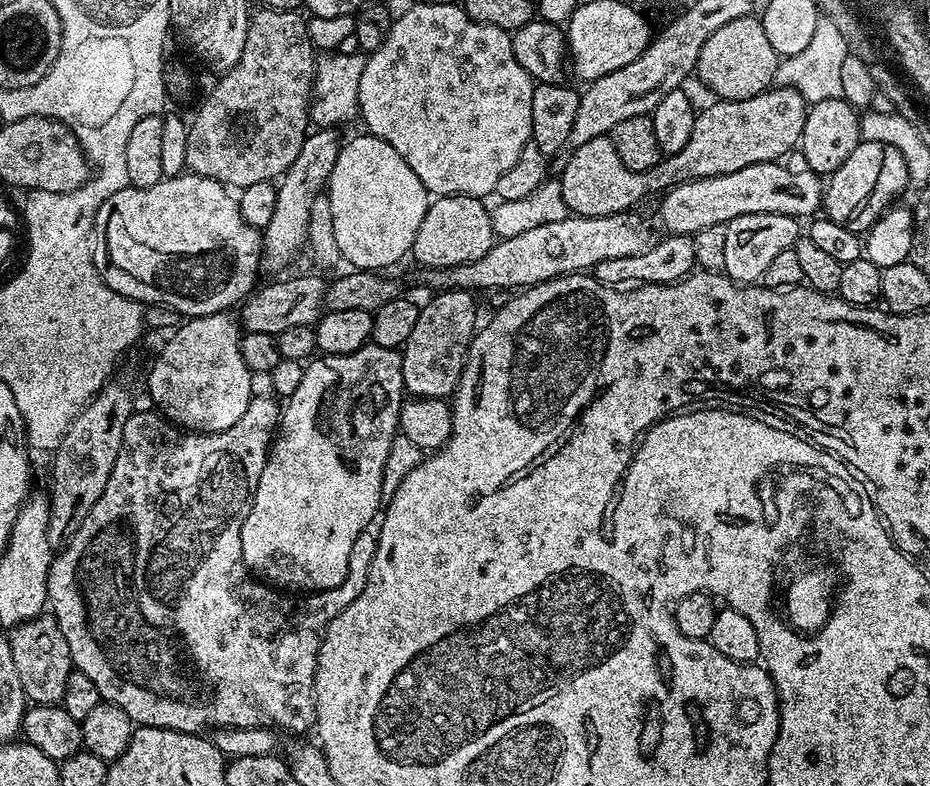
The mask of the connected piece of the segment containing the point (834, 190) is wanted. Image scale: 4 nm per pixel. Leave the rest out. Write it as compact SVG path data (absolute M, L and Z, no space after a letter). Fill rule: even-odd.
M863 140L842 166L829 175L822 210L827 219L862 234L872 227L885 209L895 203L895 196L909 184L908 167L900 151L885 143Z

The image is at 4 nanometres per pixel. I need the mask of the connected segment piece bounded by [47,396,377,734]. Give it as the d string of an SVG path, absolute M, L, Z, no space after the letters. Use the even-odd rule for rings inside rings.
M253 396L252 401L248 403L246 414L242 414L242 418L238 418L238 422L230 426L230 430L203 434L177 428L156 410L133 411L125 424L125 429L122 430L121 449L118 450L117 461L110 471L104 492L94 502L93 508L86 514L85 520L72 539L52 557L48 575L47 607L51 615L55 616L62 635L66 637L66 646L70 646L72 667L94 681L94 686L98 686L101 701L118 706L118 710L126 710L133 725L193 734L204 734L217 728L271 726L281 733L284 731L304 734L300 732L306 731L307 728L309 731L316 723L314 678L324 633L328 631L329 622L338 614L342 614L342 610L346 610L346 606L350 606L350 602L354 602L358 594L362 594L366 578L370 574L370 562L374 562L377 533L369 530L358 534L358 539L354 541L354 546L350 550L350 566L346 578L342 578L342 583L330 590L311 594L289 594L261 582L255 575L250 574L242 559L242 526L248 508L252 505L252 493L258 486L258 478L262 474L264 463L268 460L268 450L272 446L280 423L282 408L275 402L277 403L272 396Z

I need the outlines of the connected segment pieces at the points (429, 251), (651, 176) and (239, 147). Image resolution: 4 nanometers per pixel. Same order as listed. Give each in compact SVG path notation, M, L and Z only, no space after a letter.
M438 196L429 203L426 218L414 234L411 259L421 264L421 269L453 268L478 262L494 243L492 214L487 204L478 196Z
M793 88L769 90L745 100L717 99L712 103L716 104L710 105L709 108L701 107L697 111L694 130L690 133L686 146L682 146L678 154L664 156L649 172L635 172L627 168L622 158L618 158L618 150L614 150L611 135L590 138L590 142L571 149L567 153L569 156L564 169L558 173L562 198L566 202L569 213L573 216L613 216L619 212L635 209L639 200L644 200L647 196L655 197L657 194L663 194L677 184L684 183L685 180L701 180L718 174L734 174L734 170L742 170L742 166L754 166L758 162L783 161L784 155L791 148L793 151L799 145L802 126L806 126L806 114L810 107L808 101L803 100Z
M265 7L248 21L246 46L242 46L242 58L233 68L219 77L212 93L188 124L186 138L186 168L189 173L205 176L239 190L254 186L254 182L275 181L283 177L288 167L298 158L302 142L310 132L309 105L313 95L313 79L316 75L317 57L312 56L314 45L305 17L300 12L275 12Z

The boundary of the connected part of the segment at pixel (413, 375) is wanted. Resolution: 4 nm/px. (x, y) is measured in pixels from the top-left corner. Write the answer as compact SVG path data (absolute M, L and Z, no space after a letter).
M450 288L440 290L427 305L421 307L418 314L418 322L410 338L406 338L404 347L400 352L402 358L402 378L404 379L404 391L409 397L419 398L448 398L455 392L460 382L460 375L464 369L464 363L468 357L468 348L472 344L472 338L478 331L476 324L476 300L471 291L466 288Z

